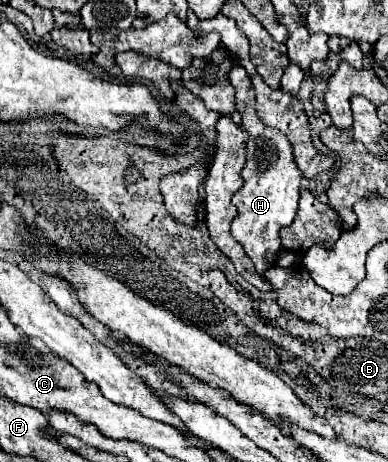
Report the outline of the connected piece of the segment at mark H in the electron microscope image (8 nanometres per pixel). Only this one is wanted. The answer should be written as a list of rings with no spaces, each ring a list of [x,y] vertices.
[[[234,64],[234,68],[230,70],[230,82],[236,90],[236,108],[242,114],[242,128],[246,128],[246,132],[250,134],[248,140],[248,158],[246,158],[246,168],[242,170],[244,176],[244,188],[234,196],[234,206],[238,208],[238,216],[232,222],[232,236],[240,240],[240,244],[244,246],[246,254],[250,256],[250,260],[256,266],[256,272],[260,276],[264,276],[266,268],[276,264],[276,254],[280,250],[280,228],[292,224],[292,220],[296,218],[298,212],[298,190],[300,190],[300,182],[302,182],[302,172],[294,162],[294,154],[292,154],[292,144],[290,140],[278,130],[278,128],[270,128],[266,124],[262,124],[258,120],[256,114],[256,98],[254,98],[254,90],[252,90],[252,82],[250,76],[246,74],[246,70],[238,64]]]

